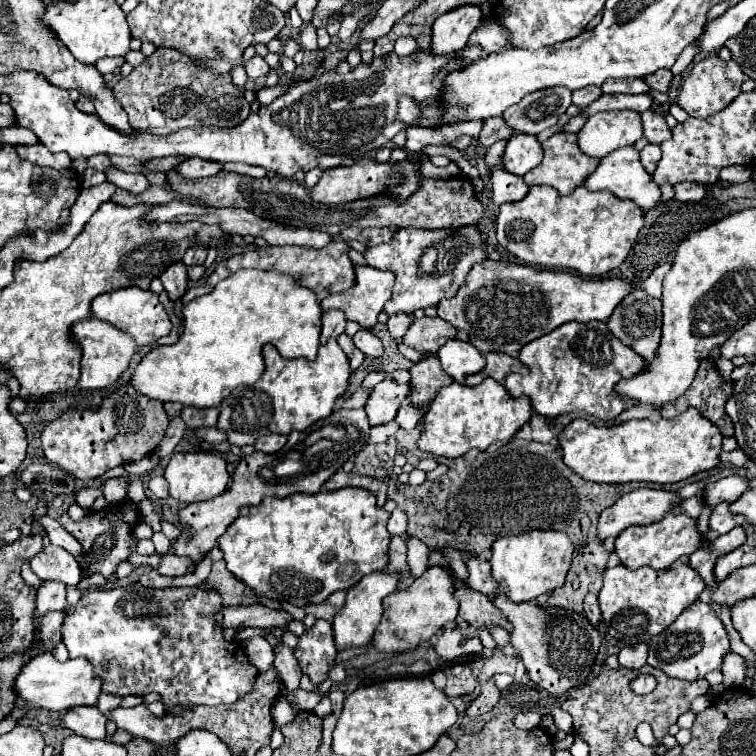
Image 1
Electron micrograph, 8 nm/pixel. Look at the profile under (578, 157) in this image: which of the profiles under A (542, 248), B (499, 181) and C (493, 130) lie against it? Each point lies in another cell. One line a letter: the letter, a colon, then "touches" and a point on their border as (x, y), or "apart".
A: touches (556, 189)
B: touches (526, 182)
C: apart

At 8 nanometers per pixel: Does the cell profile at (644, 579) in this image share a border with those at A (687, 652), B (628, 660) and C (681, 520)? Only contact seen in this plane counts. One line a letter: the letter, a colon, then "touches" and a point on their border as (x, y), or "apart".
A: touches (672, 622)
B: touches (635, 643)
C: touches (647, 566)

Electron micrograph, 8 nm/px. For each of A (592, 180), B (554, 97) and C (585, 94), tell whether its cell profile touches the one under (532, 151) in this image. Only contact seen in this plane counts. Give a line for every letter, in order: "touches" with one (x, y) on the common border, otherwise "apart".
A: apart
B: touches (525, 133)
C: apart

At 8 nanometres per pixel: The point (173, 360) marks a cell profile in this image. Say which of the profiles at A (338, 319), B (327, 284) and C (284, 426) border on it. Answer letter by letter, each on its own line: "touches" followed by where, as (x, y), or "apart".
A: touches (321, 321)
B: touches (276, 271)
C: touches (264, 365)

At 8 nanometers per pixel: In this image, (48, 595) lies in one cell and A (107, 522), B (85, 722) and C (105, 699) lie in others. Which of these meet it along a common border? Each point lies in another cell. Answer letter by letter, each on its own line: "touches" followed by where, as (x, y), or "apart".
A: apart
B: apart
C: apart

